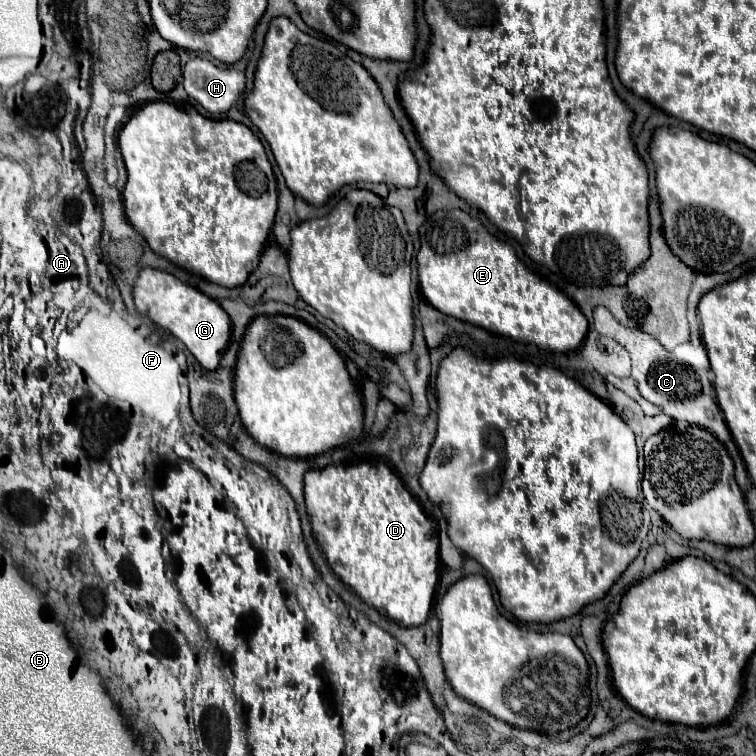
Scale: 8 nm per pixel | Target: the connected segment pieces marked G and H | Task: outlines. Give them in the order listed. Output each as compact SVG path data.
M142 268L134 286L134 302L136 308L144 310L144 314L150 316L152 322L180 338L206 370L218 368L230 340L232 320L216 300L208 298L194 286L184 284L170 272Z
M192 58L182 68L182 84L188 96L198 100L210 114L228 112L246 88L242 72L220 68L206 58Z

